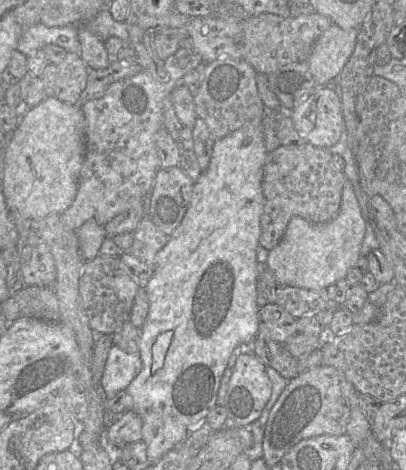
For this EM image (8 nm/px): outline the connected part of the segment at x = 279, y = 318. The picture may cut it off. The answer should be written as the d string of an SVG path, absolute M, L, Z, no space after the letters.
M267 304L261 307L259 319L269 330L271 339L281 345L298 334L297 319L277 304Z

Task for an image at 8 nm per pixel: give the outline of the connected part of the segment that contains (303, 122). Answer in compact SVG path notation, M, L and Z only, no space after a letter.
M316 86L290 114L298 134L317 148L335 145L344 131L342 103L330 86Z

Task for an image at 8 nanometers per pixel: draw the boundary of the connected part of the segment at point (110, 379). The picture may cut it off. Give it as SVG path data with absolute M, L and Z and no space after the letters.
M112 345L108 351L100 385L107 399L118 392L125 391L131 381L141 371L142 363L139 353L129 354L118 346Z

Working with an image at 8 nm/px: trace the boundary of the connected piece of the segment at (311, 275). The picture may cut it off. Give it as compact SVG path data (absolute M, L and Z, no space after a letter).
M346 179L338 214L332 220L320 224L293 216L279 243L269 250L265 263L273 272L278 286L320 291L340 279L345 279L347 272L361 257L360 248L365 231L365 220L353 185Z

